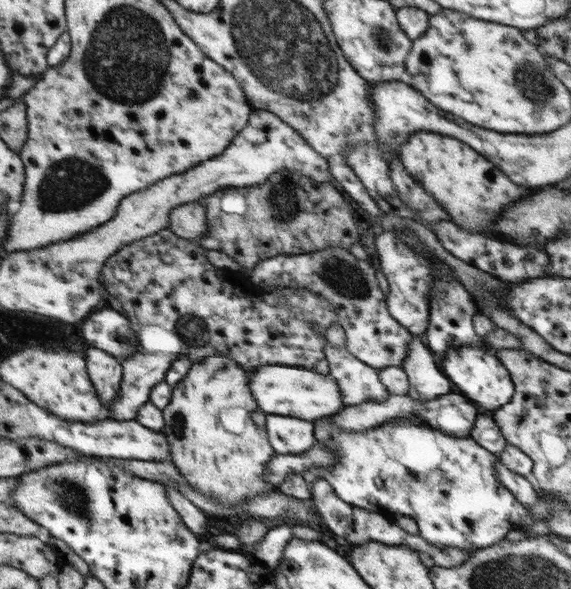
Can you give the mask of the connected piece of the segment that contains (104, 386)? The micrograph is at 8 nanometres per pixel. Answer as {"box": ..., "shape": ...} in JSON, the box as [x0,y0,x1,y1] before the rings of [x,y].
{"box":[87,346,124,411],"shape":[[[95,346],[87,351],[87,361],[89,361],[89,375],[99,391],[101,401],[104,407],[111,411],[109,409],[111,402],[115,402],[117,397],[120,397],[124,364],[116,355]]]}

